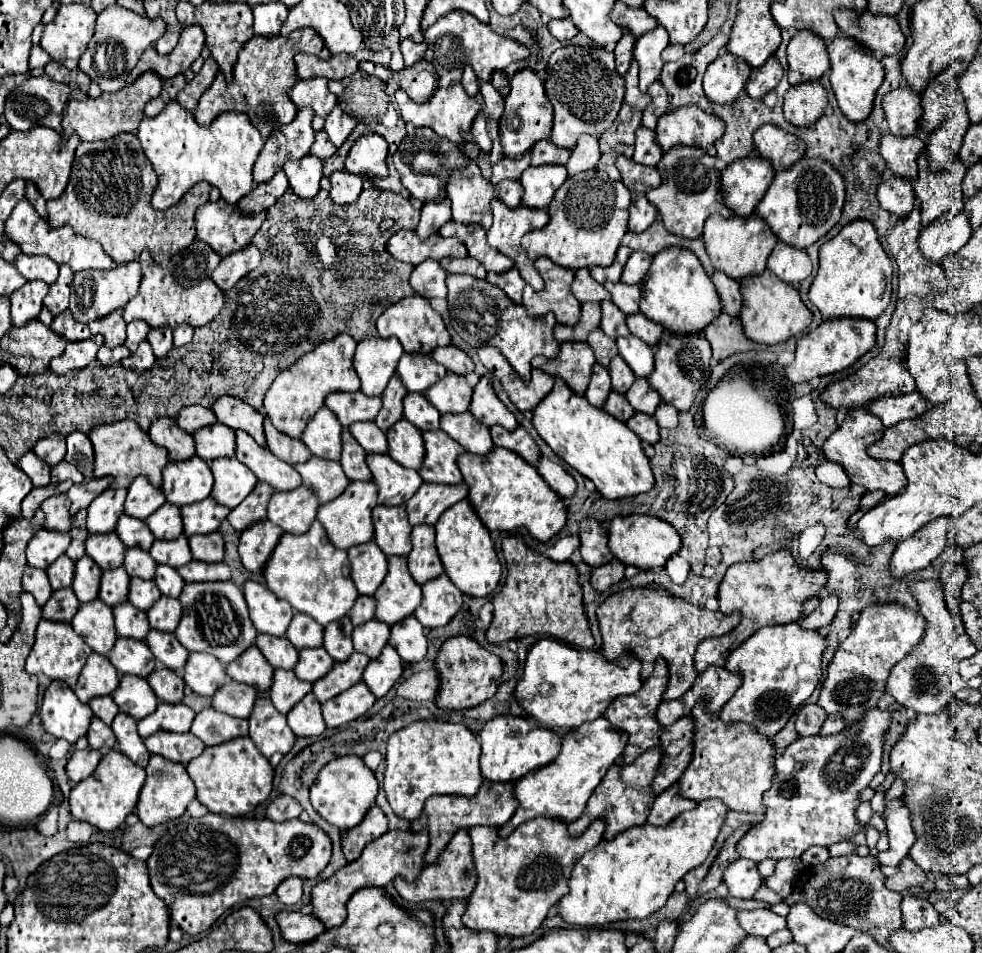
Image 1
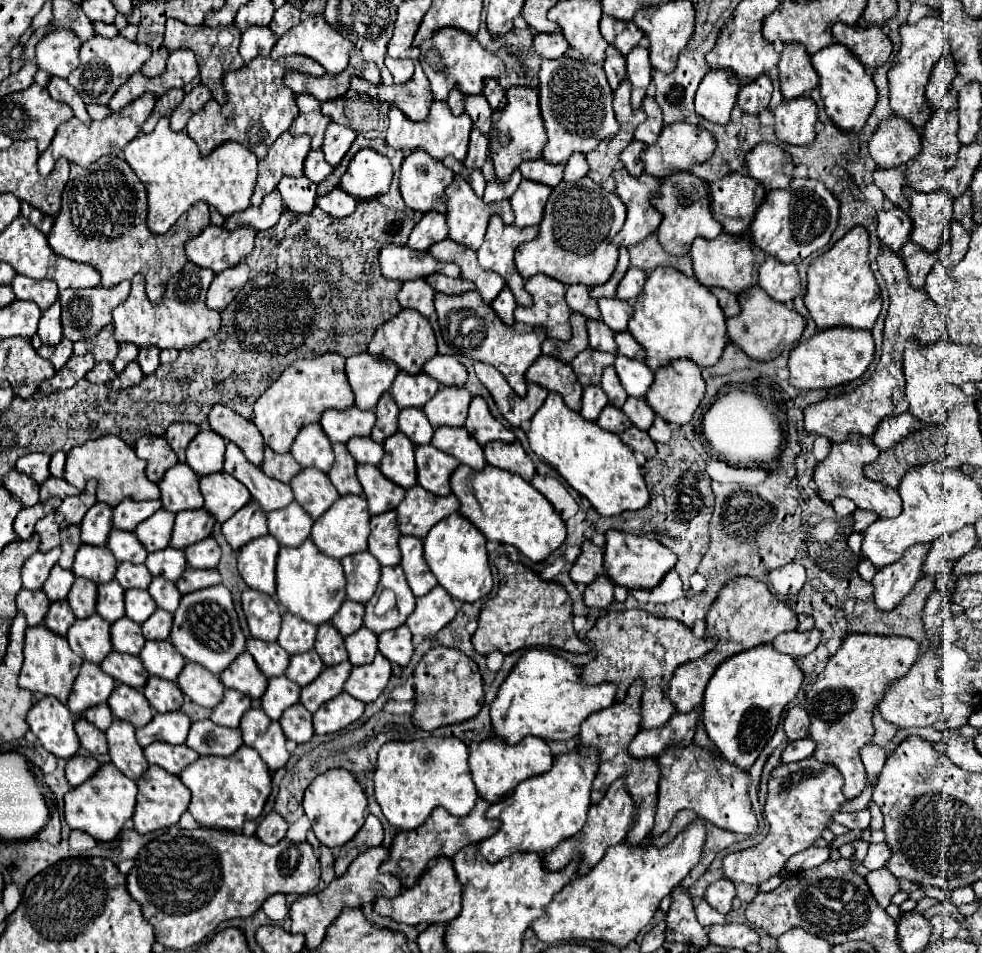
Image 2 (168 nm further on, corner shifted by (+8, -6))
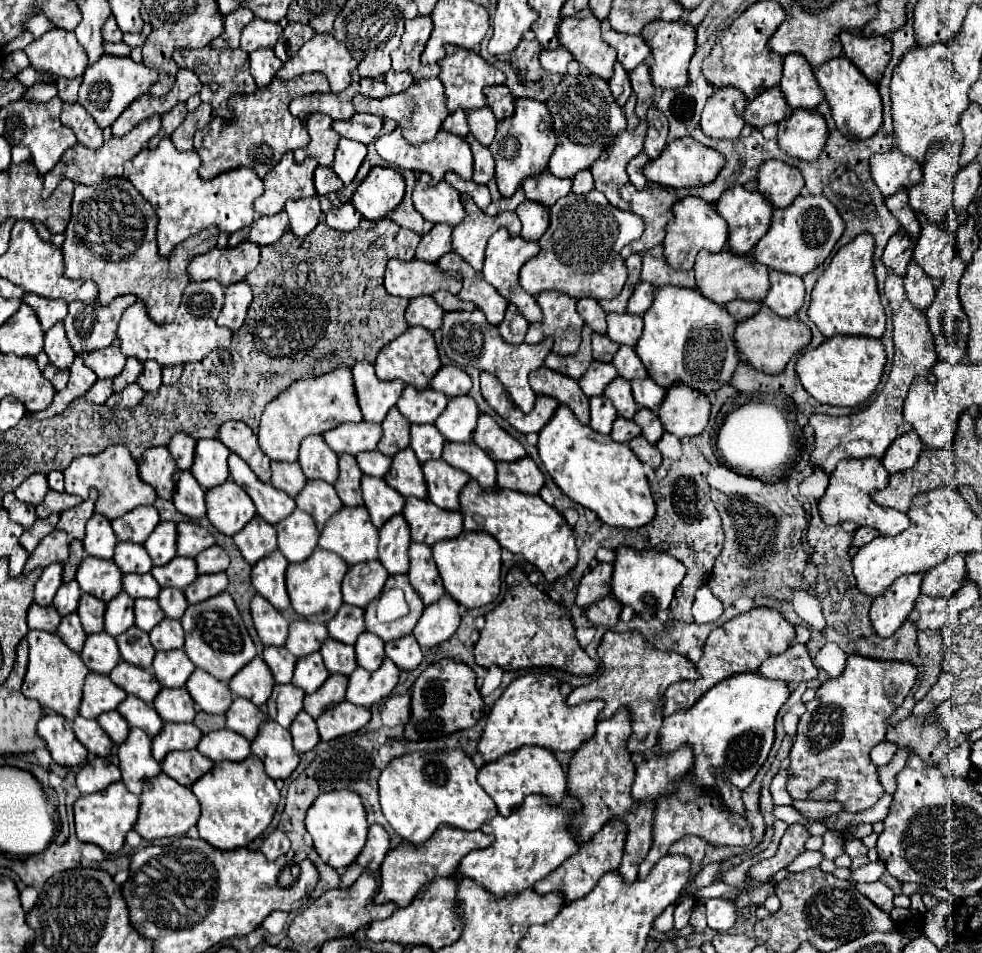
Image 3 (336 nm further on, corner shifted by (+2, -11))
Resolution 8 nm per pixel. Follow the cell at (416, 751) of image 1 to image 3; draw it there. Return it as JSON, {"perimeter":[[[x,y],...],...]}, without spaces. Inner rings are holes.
{"perimeter":[[[461,748],[413,752],[395,758],[379,776],[379,800],[391,828],[411,844],[427,842],[441,824],[467,832],[497,816],[497,804],[477,782],[477,768]]]}

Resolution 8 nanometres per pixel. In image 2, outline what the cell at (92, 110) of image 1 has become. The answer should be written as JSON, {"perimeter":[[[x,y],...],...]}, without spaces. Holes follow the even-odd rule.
{"perimeter":[[[143,93],[141,97],[137,97],[133,103],[129,103],[121,111],[109,111],[109,115],[103,121],[91,121],[91,125],[85,125],[79,119],[71,117],[69,121],[59,125],[49,149],[45,153],[41,153],[39,173],[49,175],[59,157],[67,157],[71,163],[79,163],[81,167],[87,167],[101,155],[119,155],[123,151],[123,147],[141,131],[141,125],[153,111],[153,105],[155,105],[155,95]]]}

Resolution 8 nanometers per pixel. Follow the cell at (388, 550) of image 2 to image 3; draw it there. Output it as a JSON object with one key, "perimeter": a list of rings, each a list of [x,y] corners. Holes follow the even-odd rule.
{"perimeter":[[[401,514],[387,520],[387,524],[379,530],[379,562],[389,574],[407,574],[409,544],[409,524]]]}

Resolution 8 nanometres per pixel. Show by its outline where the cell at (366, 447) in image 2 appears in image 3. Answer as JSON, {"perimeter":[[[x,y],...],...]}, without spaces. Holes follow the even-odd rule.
{"perimeter":[[[361,452],[361,456],[357,456],[357,462],[363,474],[377,478],[383,478],[391,466],[391,458],[381,452]]]}

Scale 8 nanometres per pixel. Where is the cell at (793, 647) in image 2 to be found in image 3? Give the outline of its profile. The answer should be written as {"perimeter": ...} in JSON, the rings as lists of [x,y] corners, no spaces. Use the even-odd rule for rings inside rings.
{"perimeter":[[[795,644],[787,648],[785,654],[771,656],[769,660],[765,660],[765,664],[761,664],[757,672],[763,678],[785,682],[791,690],[801,682],[809,682],[817,678],[817,668],[803,644]]]}

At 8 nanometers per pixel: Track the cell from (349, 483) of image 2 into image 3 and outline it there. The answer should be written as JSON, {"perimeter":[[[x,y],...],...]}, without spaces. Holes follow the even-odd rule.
{"perimeter":[[[339,456],[339,480],[335,482],[335,490],[343,502],[343,506],[363,506],[361,498],[361,480],[363,472],[357,466],[357,460],[353,456]]]}

